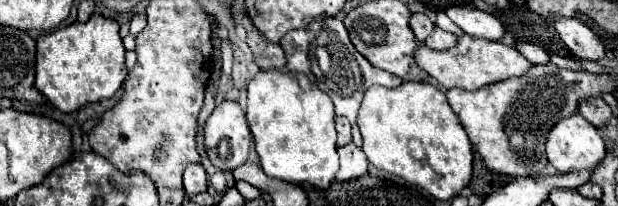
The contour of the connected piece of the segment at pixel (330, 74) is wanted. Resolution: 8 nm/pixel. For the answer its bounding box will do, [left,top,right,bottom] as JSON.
[279,18,403,146]

